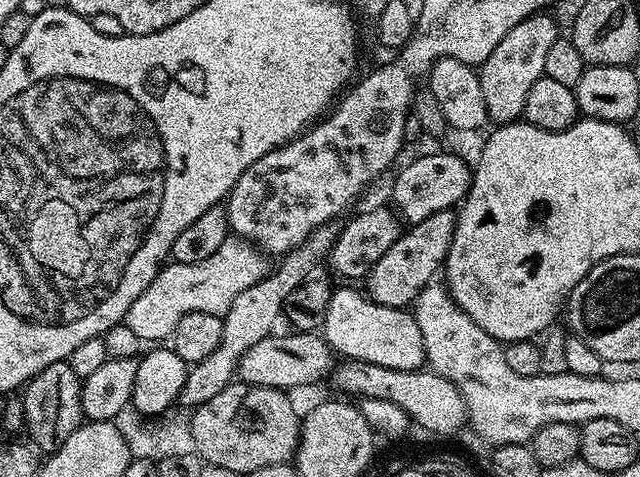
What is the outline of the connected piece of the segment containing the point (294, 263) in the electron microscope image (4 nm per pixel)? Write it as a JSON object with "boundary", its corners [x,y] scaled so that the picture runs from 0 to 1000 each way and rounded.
{"boundary":[[[520,470],[492,478],[492,486],[486,486],[486,495],[473,503],[473,512],[453,524],[434,547],[439,551],[428,574],[425,568],[419,579],[392,595],[392,604],[384,604],[381,612],[373,612],[373,621],[367,621],[361,646],[355,646],[348,660],[348,713],[342,713],[342,730],[336,730],[336,738],[330,738],[323,755],[295,767],[295,786],[283,816],[281,849],[306,855],[311,847],[330,839],[330,830],[342,830],[342,822],[348,822],[348,813],[366,799],[370,763],[380,738],[405,721],[405,713],[422,706],[434,690],[433,673],[441,673],[448,621],[455,621],[461,604],[475,595],[500,549],[506,551],[513,543],[528,484],[528,476]]]}

